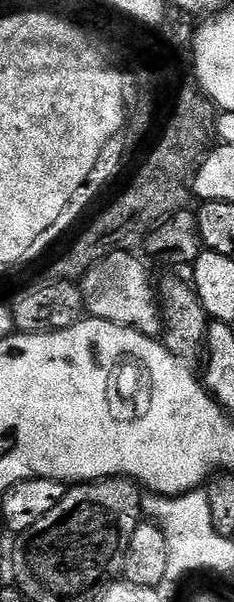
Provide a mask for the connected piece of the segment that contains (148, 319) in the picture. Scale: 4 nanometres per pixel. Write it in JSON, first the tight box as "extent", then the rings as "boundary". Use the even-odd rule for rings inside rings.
{"extent":[80,250,163,339],"boundary":[[[116,250],[96,262],[85,277],[80,279],[81,295],[86,311],[92,317],[126,326],[148,338],[156,339],[163,330],[159,298],[155,293],[155,282],[149,279],[148,268],[135,255],[127,250]]]}

